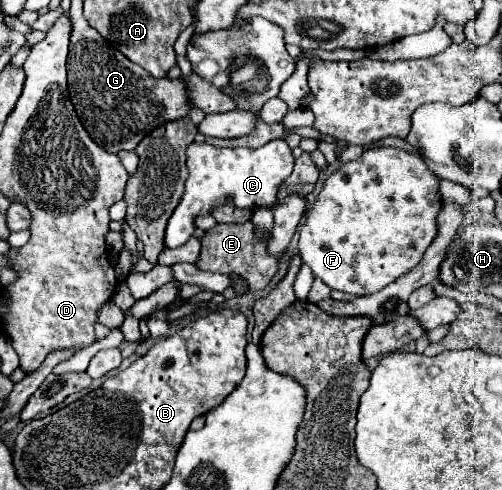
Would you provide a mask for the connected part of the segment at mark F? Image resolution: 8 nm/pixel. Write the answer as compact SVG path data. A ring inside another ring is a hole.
M402 148L364 150L358 160L342 164L342 168L326 178L316 202L306 212L306 218L298 228L298 250L302 262L312 268L316 278L334 290L352 296L380 292L380 288L388 286L392 280L398 280L404 272L410 272L412 266L422 260L428 244L432 244L436 238L436 218L442 210L442 194L438 188L440 180L430 168L426 168L420 152Z

